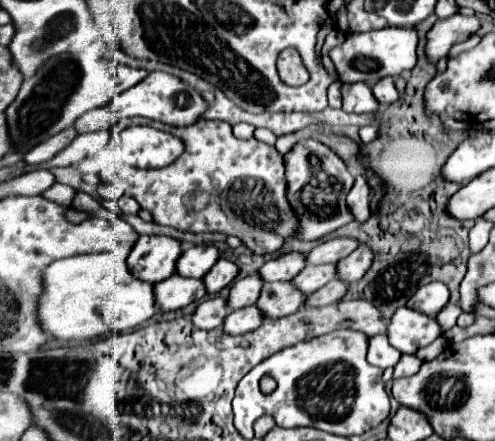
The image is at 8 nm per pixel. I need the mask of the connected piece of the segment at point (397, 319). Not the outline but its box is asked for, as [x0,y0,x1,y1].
[386,307,442,353]

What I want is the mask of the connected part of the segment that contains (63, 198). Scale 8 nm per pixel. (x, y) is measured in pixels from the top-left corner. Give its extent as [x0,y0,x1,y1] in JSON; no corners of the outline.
[42,183,76,207]

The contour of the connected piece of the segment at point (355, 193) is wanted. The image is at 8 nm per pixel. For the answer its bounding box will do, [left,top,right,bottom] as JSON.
[348,177,370,221]

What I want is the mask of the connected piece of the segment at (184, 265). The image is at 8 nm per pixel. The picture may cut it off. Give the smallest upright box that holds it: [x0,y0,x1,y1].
[176,245,218,279]

